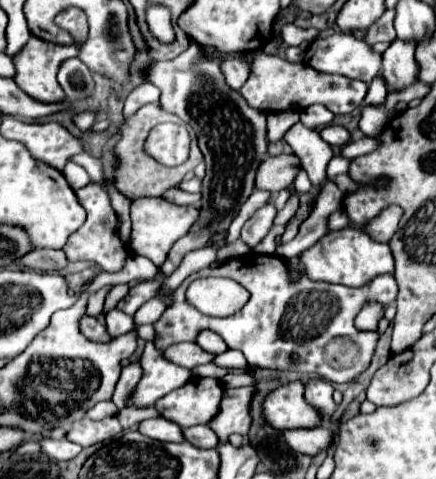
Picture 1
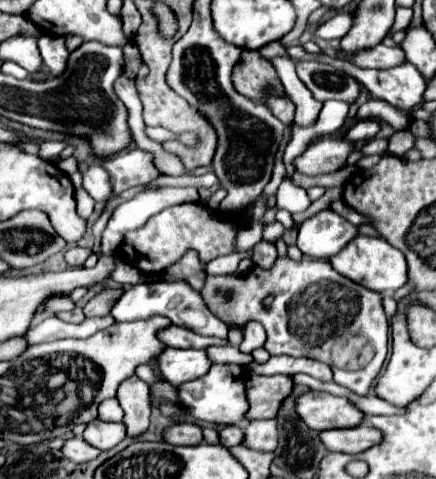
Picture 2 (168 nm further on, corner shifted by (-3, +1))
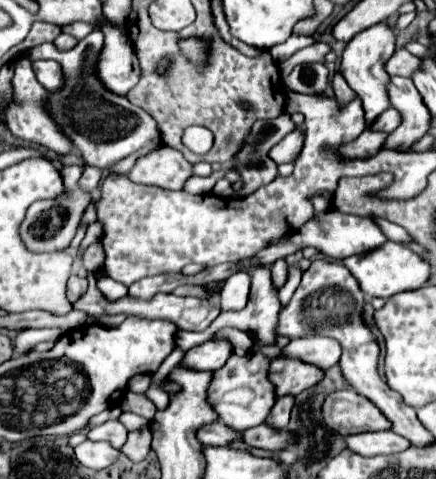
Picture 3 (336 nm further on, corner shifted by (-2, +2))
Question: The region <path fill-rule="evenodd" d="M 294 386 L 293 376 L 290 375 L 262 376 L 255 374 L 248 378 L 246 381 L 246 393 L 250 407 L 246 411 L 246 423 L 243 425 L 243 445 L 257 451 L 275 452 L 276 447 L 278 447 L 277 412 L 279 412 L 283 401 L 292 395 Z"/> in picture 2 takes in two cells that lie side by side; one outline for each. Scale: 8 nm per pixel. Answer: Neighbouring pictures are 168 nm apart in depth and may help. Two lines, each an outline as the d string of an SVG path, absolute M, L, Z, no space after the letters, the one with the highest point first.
M277 374L271 376L253 375L246 381L249 410L246 422L253 419L276 418L283 401L292 395L293 376Z
M277 418L253 419L246 422L243 428L243 445L257 451L275 452L278 447Z

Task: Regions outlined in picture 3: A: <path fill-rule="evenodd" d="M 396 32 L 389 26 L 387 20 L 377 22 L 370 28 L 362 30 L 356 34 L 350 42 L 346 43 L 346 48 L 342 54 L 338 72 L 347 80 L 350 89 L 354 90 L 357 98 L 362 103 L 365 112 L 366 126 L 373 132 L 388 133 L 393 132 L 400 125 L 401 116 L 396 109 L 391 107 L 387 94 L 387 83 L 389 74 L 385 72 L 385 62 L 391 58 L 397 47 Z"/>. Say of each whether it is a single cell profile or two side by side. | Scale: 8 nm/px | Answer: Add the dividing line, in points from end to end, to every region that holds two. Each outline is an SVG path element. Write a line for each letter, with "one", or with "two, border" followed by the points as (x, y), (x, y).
A: two, border (391, 107), (384, 109), (368, 126)

